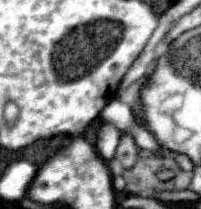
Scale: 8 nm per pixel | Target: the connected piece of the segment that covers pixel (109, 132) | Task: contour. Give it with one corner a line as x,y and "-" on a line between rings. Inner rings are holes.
104,123
98,135
98,143
96,143
96,151
104,161
110,161
116,155
116,147
120,141
122,133
112,125
112,123

